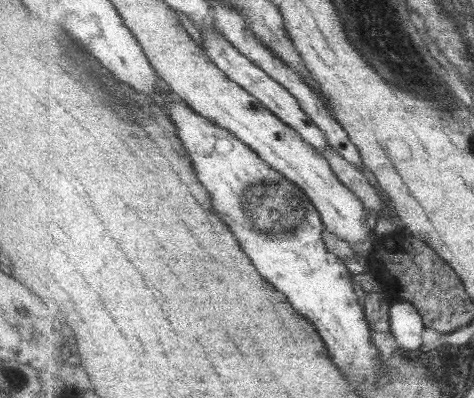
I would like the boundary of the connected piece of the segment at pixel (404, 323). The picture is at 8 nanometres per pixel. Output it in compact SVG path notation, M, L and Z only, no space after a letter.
M393 298L389 321L394 342L403 350L415 351L423 345L421 335L426 325L420 311L413 304Z

